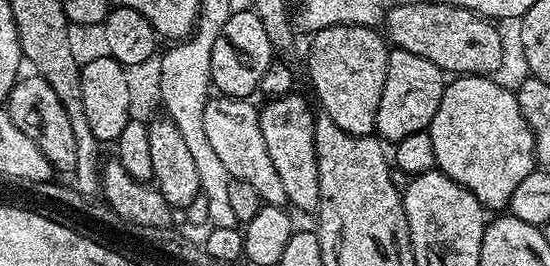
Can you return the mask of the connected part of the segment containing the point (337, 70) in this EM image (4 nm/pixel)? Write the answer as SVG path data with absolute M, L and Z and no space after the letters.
M335 25L312 36L313 44L309 47L309 79L313 82L313 91L321 102L320 110L343 133L352 135L371 135L377 130L379 101L383 97L383 85L387 81L390 44L383 38L380 30L359 25Z

